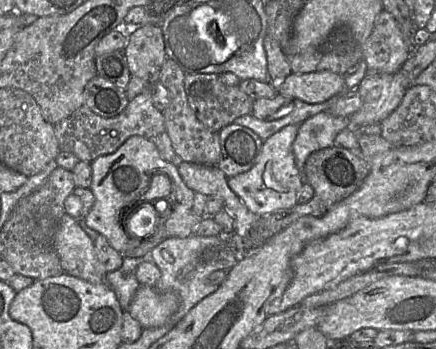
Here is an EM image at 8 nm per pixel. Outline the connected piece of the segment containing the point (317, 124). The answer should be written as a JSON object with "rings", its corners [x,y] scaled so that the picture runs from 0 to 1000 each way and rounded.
{"rings":[[[739,318],[686,358],[681,390],[670,413],[670,433],[695,527],[706,527],[697,493],[704,453],[722,433],[766,418],[773,384],[800,355],[800,338],[766,332],[750,318]]]}

